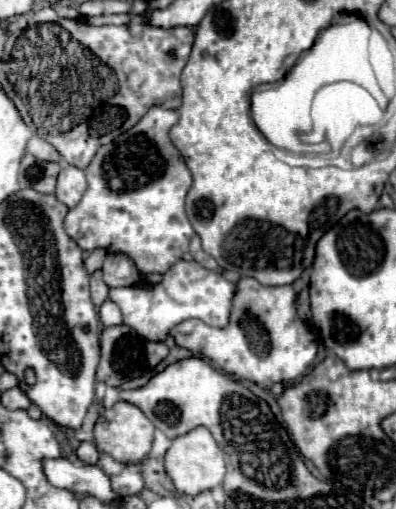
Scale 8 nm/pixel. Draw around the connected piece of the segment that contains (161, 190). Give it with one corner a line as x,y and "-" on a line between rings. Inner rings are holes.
150,107
150,111
112,143
102,145
86,167
88,189
64,219
66,233
84,251
104,247
108,253
128,255
140,273
166,273
188,251
194,229
184,211
184,197
192,175
172,145
168,131
178,123
178,111

